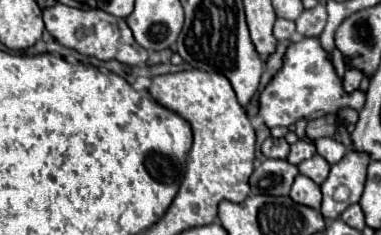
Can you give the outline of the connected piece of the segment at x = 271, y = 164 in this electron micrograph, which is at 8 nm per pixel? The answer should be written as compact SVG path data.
M267 159L249 177L251 195L289 195L297 175L297 167L285 159Z

